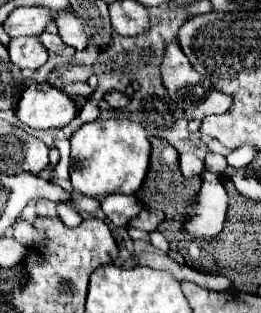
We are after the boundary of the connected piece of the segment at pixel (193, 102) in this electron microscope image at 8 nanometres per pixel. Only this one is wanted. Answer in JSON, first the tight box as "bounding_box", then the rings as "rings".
{"bounding_box":[160,41,232,121],"rings":[[[176,41],[166,45],[164,59],[162,59],[162,65],[160,65],[160,75],[162,75],[162,83],[168,91],[168,95],[176,101],[176,105],[182,107],[182,111],[188,119],[200,119],[202,121],[208,115],[226,113],[232,105],[232,99],[228,99],[228,95],[216,91],[214,87],[206,87],[206,79],[192,69],[192,65],[188,63],[186,55],[182,53],[182,49]]]}

